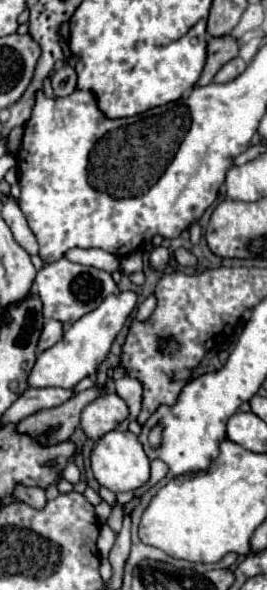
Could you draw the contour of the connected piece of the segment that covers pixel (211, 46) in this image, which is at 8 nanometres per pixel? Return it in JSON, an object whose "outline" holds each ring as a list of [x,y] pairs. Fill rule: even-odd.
{"outline":[[[230,34],[226,36],[220,36],[220,38],[214,38],[210,36],[208,38],[208,60],[206,60],[206,66],[204,66],[204,72],[200,76],[200,80],[196,82],[196,86],[204,86],[208,84],[216,72],[232,58],[238,56],[238,40],[232,38]]]}

